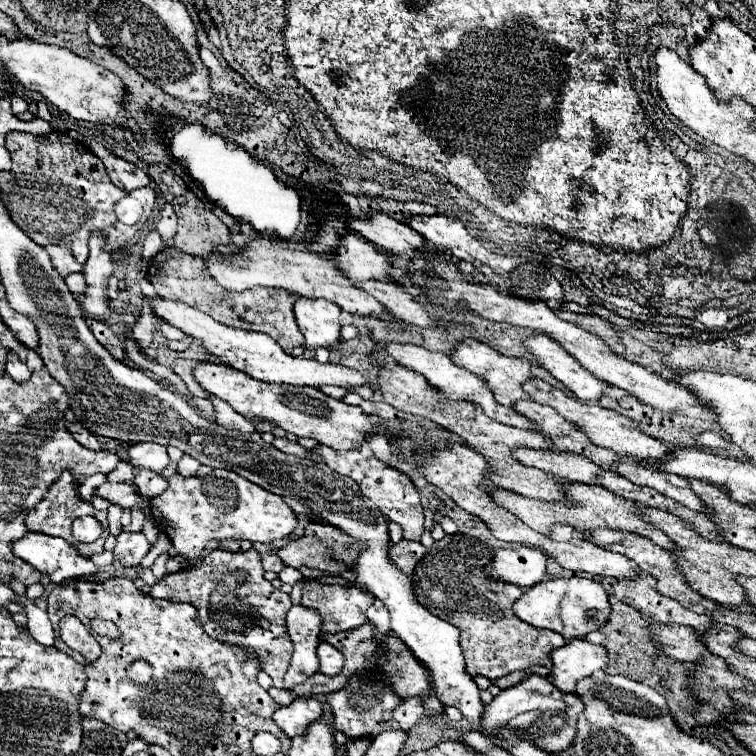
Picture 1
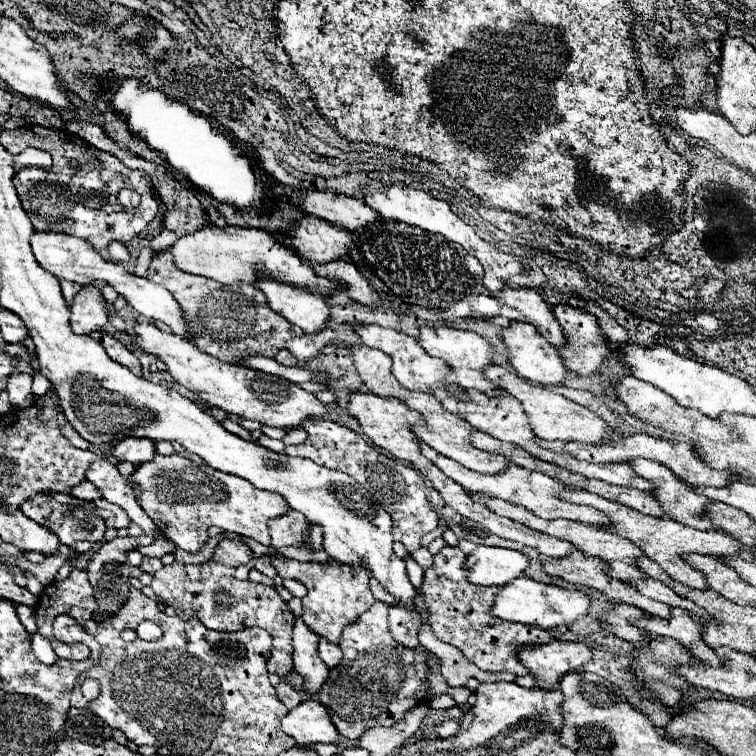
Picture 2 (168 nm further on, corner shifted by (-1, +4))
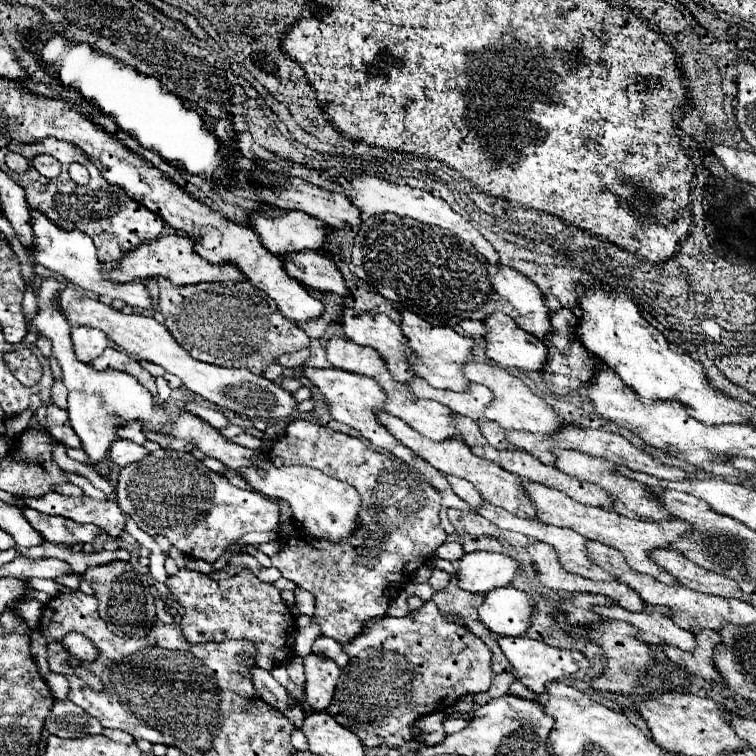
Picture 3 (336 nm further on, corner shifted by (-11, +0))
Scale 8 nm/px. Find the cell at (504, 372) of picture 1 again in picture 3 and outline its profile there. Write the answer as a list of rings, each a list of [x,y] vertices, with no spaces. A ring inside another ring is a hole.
[[[399,310],[401,314],[401,332],[407,338],[407,346],[411,348],[409,356],[409,368],[427,380],[433,388],[445,388],[445,390],[463,390],[469,380],[463,380],[463,372],[459,368],[465,364],[465,360],[471,356],[473,340],[457,334],[451,328],[441,328],[441,326],[431,326],[429,322],[421,320],[417,314],[409,310]]]

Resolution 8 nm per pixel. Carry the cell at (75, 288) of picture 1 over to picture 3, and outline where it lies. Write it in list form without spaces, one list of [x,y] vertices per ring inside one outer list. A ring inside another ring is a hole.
[[[65,288],[59,294],[57,302],[71,326],[89,326],[89,328],[107,332],[107,338],[113,340],[129,356],[139,358],[139,360],[149,360],[153,364],[163,366],[167,372],[179,376],[191,392],[207,398],[209,402],[213,402],[225,410],[249,416],[251,420],[255,420],[257,416],[263,420],[273,420],[273,418],[289,420],[291,418],[295,400],[287,390],[277,388],[267,378],[257,376],[245,368],[219,368],[213,364],[203,364],[199,360],[193,360],[183,348],[179,348],[179,344],[175,344],[175,340],[171,340],[171,334],[167,332],[167,328],[163,324],[159,324],[157,320],[153,320],[151,316],[143,316],[143,314],[125,316],[123,312],[119,312],[107,304],[101,304],[95,298],[89,298],[89,294],[79,288]]]

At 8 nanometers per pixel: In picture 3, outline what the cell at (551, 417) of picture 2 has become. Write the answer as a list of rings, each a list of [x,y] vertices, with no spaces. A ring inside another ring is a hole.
[[[473,360],[463,366],[463,374],[469,382],[477,382],[477,384],[491,388],[493,400],[483,414],[487,420],[497,422],[505,430],[527,430],[527,432],[547,434],[547,432],[555,432],[555,428],[559,428],[563,424],[559,420],[559,416],[555,414],[555,410],[551,406],[547,406],[543,398],[535,396],[519,378],[515,378],[507,370],[503,370],[491,362],[475,362]]]

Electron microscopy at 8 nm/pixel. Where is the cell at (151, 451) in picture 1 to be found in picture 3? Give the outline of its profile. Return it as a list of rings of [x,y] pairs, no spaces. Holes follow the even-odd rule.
[[[115,440],[113,444],[111,444],[111,448],[109,448],[109,458],[117,464],[117,466],[127,466],[127,464],[131,464],[131,462],[137,462],[137,460],[141,460],[143,456],[147,456],[149,452],[143,448],[143,446],[139,446],[139,444],[135,444],[135,442],[129,442],[129,440]]]

